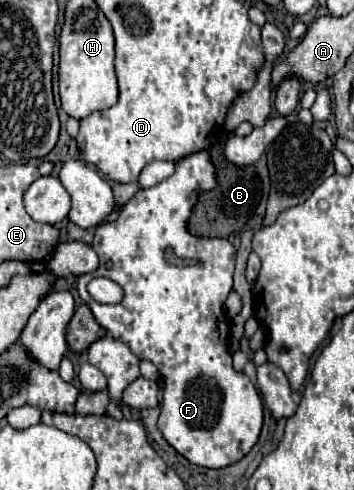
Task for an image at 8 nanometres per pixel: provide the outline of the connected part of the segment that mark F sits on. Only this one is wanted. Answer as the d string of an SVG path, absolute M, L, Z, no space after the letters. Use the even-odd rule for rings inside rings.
M206 150L202 152L196 152L196 154L190 154L186 158L182 158L178 164L176 164L176 172L174 176L170 176L168 180L152 186L152 188L146 188L146 190L140 190L120 212L120 216L114 220L114 222L106 222L106 224L100 224L98 230L96 230L96 236L94 236L94 242L92 242L92 248L94 252L98 254L100 258L100 268L94 270L92 274L82 274L78 278L78 294L80 298L90 306L94 318L98 320L98 324L110 332L110 336L114 340L120 340L124 344L130 346L130 350L140 358L140 360L148 360L152 362L162 380L164 380L164 390L162 390L162 406L160 406L160 418L158 418L158 430L162 432L162 436L166 438L166 442L176 450L180 452L186 460L190 460L192 464L196 466L204 466L204 468L226 468L230 464L236 464L238 460L242 460L250 450L252 446L258 442L258 436L260 436L260 430L262 430L262 398L256 390L256 386L250 382L250 378L244 374L244 372L236 372L234 366L232 366L232 354L228 350L228 318L224 314L224 300L228 298L228 292L232 290L232 274L234 274L234 256L236 256L236 248L224 240L224 238L194 238L190 236L190 232L186 230L186 222L188 222L199 193L202 190L210 190L216 186L216 176L214 176L214 166L210 162L210 156ZM106 262L112 262L114 266L108 270L104 264ZM96 276L104 276L104 278L110 278L114 280L122 290L124 290L124 298L122 302L114 304L114 306L104 306L104 304L98 304L90 298L90 294L86 292L86 284L96 278Z

